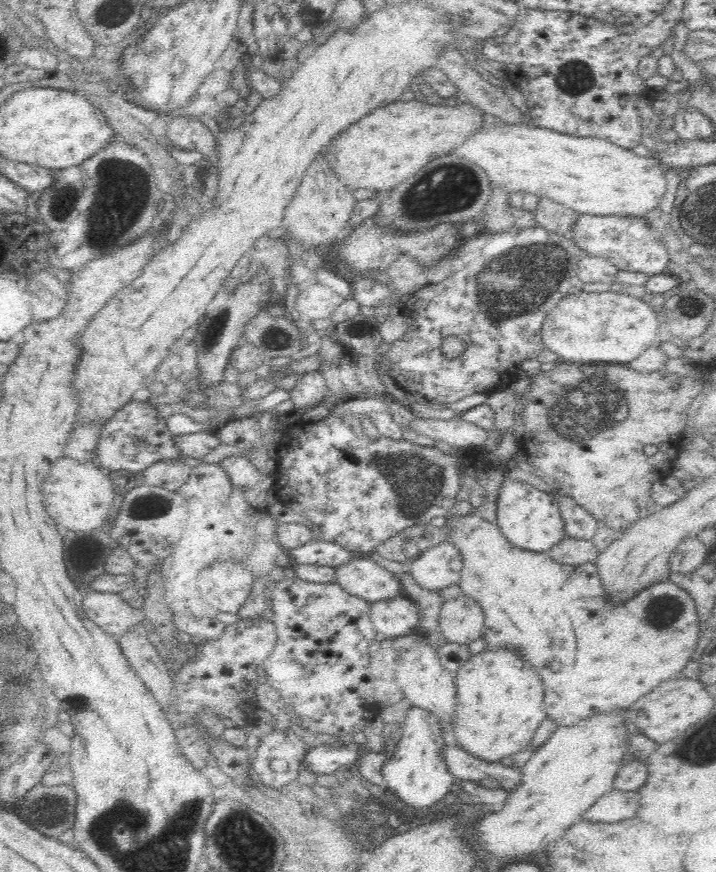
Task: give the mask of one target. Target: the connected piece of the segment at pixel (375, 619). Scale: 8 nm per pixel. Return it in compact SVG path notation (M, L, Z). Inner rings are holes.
M405 595L370 602L370 621L382 643L394 637L417 633L420 611Z

